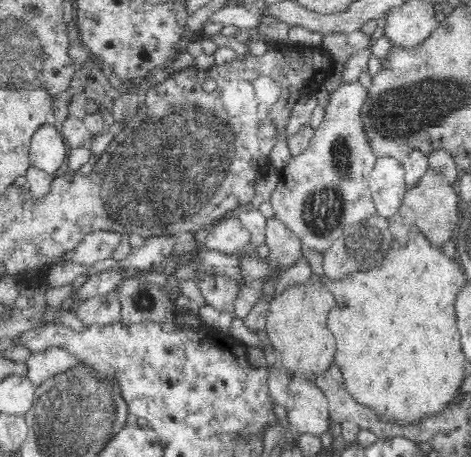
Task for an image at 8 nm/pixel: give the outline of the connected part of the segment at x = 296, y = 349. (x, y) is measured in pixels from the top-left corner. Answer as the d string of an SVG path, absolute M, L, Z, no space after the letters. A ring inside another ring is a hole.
M313 273L307 281L295 283L283 292L276 293L270 301L264 327L273 347L279 351L282 365L301 374L315 369L327 370L327 366L334 361L336 343L329 332L326 317L335 301L333 292L323 283L319 273Z

